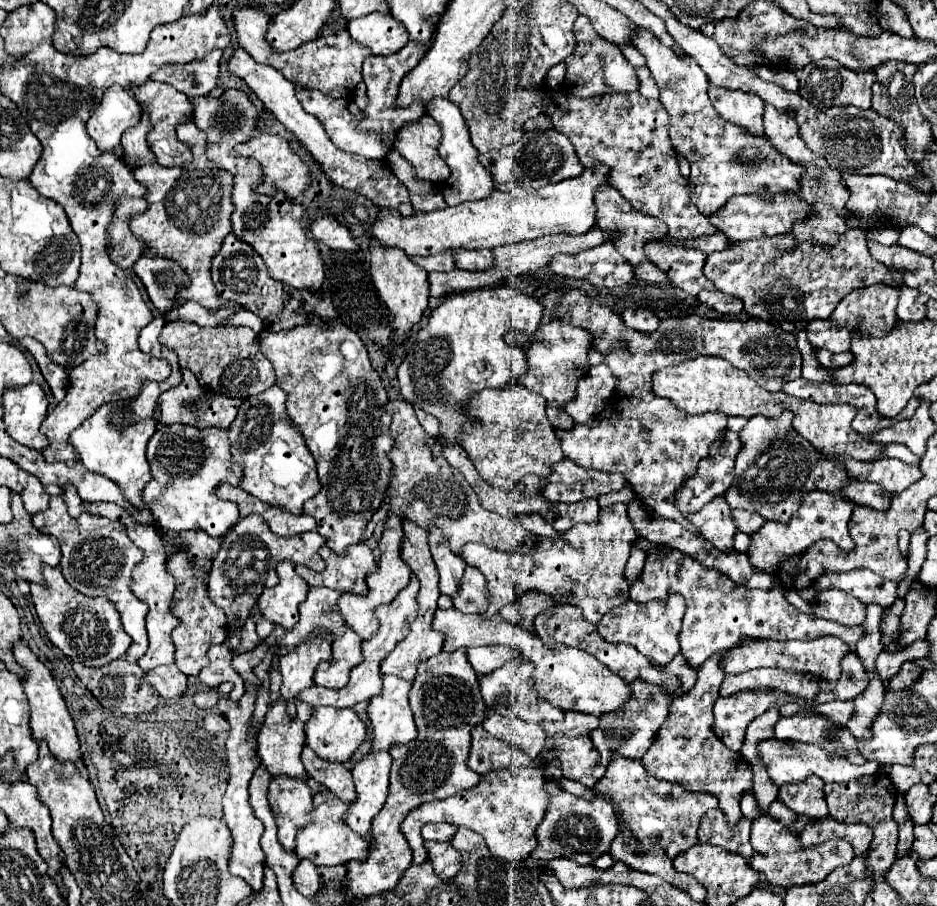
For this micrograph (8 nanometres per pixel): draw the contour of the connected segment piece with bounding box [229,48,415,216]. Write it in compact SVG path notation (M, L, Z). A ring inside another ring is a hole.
M239 48L235 52L235 56L231 56L229 60L229 70L239 76L241 80L247 82L247 86L259 96L259 100L265 104L265 108L287 128L291 130L299 140L301 144L313 154L313 158L323 166L325 174L337 184L337 186L343 186L343 188L349 188L349 190L357 190L359 194L363 194L365 198L369 198L377 208L387 208L387 210L397 210L401 212L403 216L413 216L413 204L409 200L409 192L405 188L403 182L397 180L397 176L389 170L389 166L383 162L383 160L367 160L367 158L361 158L361 156L353 156L345 150L339 150L327 136L327 132L323 130L323 124L307 114L301 106L301 102L297 100L297 94L295 94L295 86L283 78L283 74L279 70L275 70L273 66L265 66L265 64L257 64L253 62L253 58L249 58L249 54Z

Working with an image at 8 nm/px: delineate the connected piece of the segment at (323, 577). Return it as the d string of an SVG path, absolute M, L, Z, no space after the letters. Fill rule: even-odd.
M367 544L351 546L347 556L333 554L327 546L319 550L321 558L325 560L327 568L323 572L313 572L307 566L297 566L295 572L309 584L309 586L327 586L331 590L353 592L353 594L367 594L365 576L377 570L375 556Z

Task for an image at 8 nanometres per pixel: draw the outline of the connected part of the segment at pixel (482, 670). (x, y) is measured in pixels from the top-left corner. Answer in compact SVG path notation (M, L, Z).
M483 646L483 648L469 648L467 658L475 668L477 676L491 674L493 670L501 668L505 662L517 658L517 650L509 650L509 646Z

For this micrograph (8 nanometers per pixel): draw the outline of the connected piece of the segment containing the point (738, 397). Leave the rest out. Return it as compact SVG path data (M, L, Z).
M701 356L689 362L683 362L675 368L665 368L653 374L653 392L661 398L671 400L679 410L687 414L705 414L705 412L723 412L727 416L741 416L747 419L761 414L766 418L777 418L785 406L773 398L773 392L757 386L745 370L731 366L723 358Z

